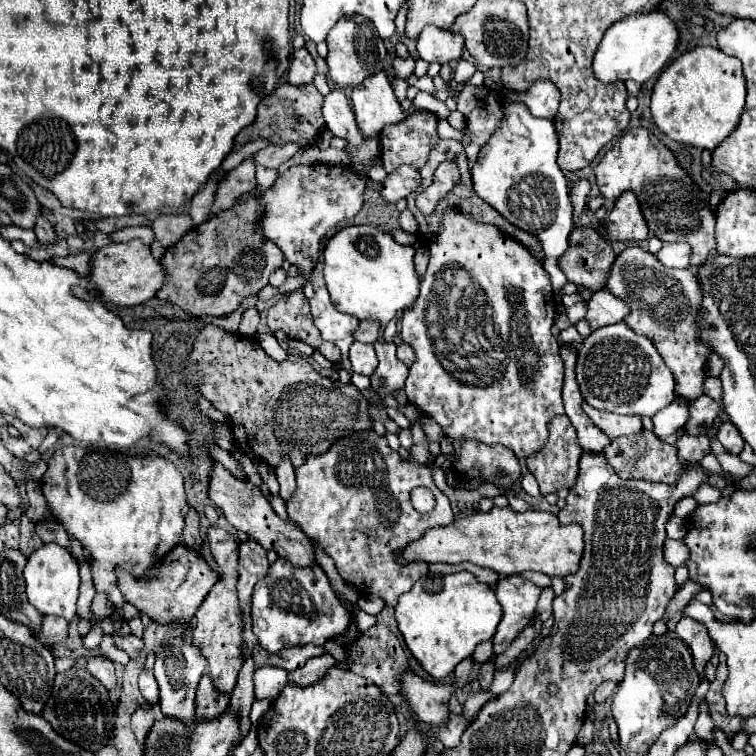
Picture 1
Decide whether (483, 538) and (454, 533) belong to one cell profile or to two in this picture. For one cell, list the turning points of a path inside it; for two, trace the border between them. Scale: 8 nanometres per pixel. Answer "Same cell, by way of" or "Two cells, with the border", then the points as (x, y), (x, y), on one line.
Same cell, by way of (473, 541)

